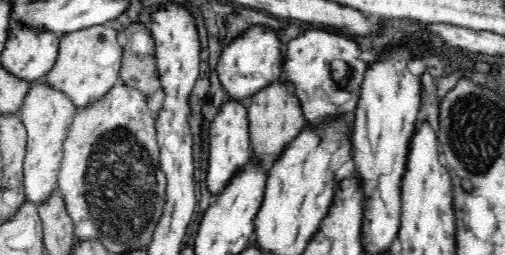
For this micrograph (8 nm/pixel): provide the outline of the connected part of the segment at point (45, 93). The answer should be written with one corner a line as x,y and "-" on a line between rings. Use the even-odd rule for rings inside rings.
42,81
32,85
24,101
19,118
26,129
26,154
23,166
23,189
25,201
34,209
40,209
57,190
57,178
63,159
63,144
77,114
68,98
52,92

